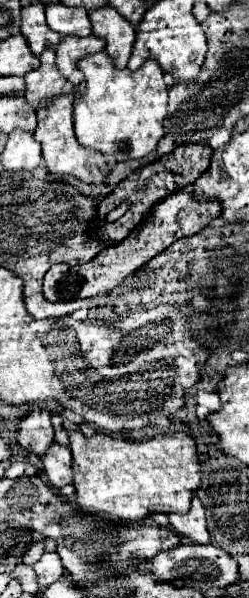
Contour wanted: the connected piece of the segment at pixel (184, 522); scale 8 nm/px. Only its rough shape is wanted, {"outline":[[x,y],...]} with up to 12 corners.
{"outline":[[194,497],[190,513],[170,517],[176,533],[210,543],[204,507]]}

